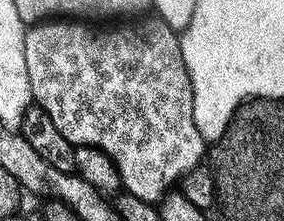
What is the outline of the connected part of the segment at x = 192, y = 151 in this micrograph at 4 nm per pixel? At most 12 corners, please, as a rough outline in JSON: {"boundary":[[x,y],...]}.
{"boundary":[[45,20],[34,102],[153,204],[206,140],[180,34]]}

